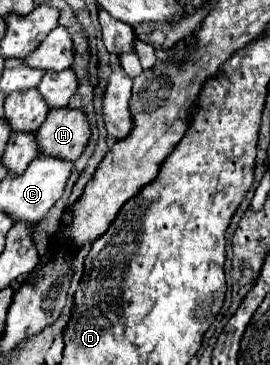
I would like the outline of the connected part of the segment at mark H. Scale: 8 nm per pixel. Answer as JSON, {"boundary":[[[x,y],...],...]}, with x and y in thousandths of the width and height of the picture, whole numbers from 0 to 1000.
{"boundary":[[[189,299],[137,359],[144,419],[278,441],[307,419],[330,370],[337,353],[300,299]]]}

